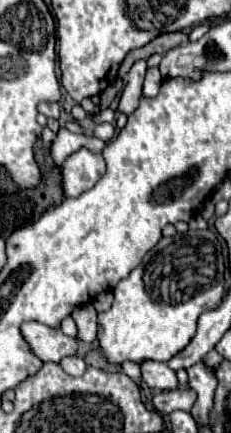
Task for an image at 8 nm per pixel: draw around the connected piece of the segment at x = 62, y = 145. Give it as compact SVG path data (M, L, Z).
M66 128L58 130L58 138L52 144L52 158L54 164L62 164L62 160L66 160L66 156L78 152L78 148L90 148L92 152L102 152L102 148L106 146L106 142L102 142L100 138L94 136L84 136L84 134L72 134Z

